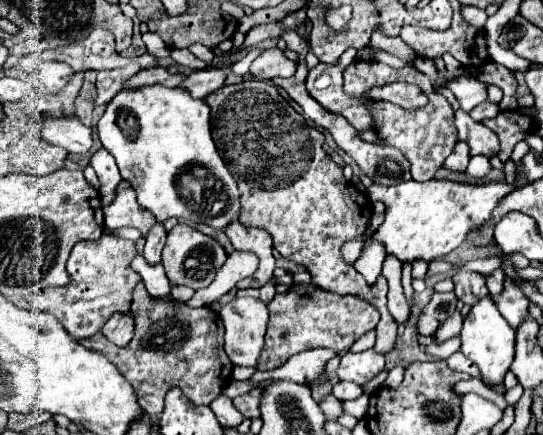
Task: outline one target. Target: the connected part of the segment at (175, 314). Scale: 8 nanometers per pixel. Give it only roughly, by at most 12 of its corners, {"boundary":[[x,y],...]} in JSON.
{"boundary":[[139,283],[135,333],[113,361],[149,417],[179,387],[209,405],[231,379],[219,315],[153,299]]}

